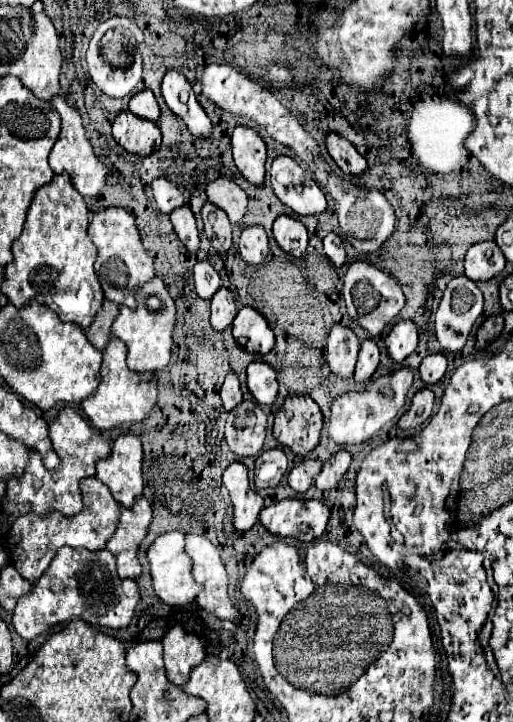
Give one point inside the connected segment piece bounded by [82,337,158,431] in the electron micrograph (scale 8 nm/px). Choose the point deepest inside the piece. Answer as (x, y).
(124, 396)

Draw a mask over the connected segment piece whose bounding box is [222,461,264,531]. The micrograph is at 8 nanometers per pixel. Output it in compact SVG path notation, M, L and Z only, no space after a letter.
M240 461L230 463L222 475L222 481L230 491L230 499L234 505L236 531L252 529L252 525L258 521L260 511L264 509L264 497L250 487L246 465Z

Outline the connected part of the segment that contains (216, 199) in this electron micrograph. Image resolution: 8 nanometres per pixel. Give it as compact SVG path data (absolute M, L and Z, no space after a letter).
M220 177L220 179L212 181L212 183L208 183L206 195L208 195L210 203L214 203L222 211L226 211L232 225L242 221L242 217L246 213L248 197L246 197L246 191L240 185L236 185L232 179Z

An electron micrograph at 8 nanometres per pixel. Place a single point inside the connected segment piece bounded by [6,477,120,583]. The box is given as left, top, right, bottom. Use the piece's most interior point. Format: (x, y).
(32, 542)

